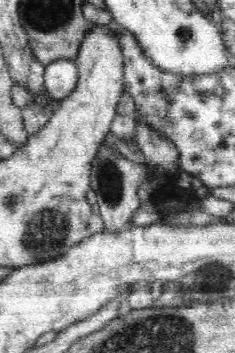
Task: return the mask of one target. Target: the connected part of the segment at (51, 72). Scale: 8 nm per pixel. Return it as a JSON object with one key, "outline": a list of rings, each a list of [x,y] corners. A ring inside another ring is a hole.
{"outline":[[[74,59],[54,61],[45,67],[43,85],[51,98],[60,101],[76,87],[78,75]]]}

